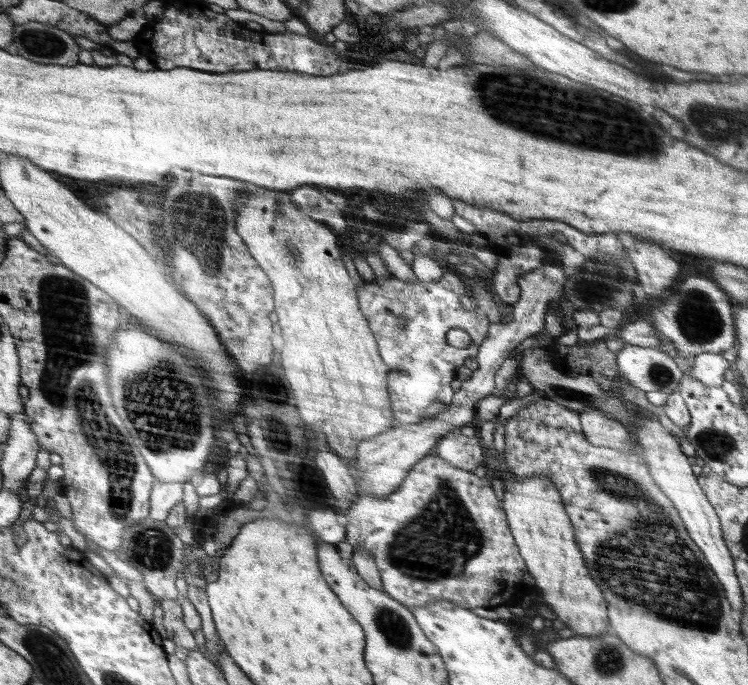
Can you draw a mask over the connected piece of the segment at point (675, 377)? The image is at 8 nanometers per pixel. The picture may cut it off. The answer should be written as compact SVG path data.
M624 345L616 355L619 372L632 386L644 392L661 391L670 382L678 382L683 378L684 373L674 359L661 349Z

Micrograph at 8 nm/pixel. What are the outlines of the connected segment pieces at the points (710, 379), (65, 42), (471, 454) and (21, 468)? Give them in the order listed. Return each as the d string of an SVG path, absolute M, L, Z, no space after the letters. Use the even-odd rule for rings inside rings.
M703 353L695 356L692 368L687 374L699 380L704 386L720 387L731 364L731 357L725 354Z
M38 21L18 25L9 51L42 64L78 66L83 48L74 35L53 23Z
M450 432L439 440L434 453L443 457L444 460L448 461L448 464L474 471L483 464L482 460L486 456L486 449L478 436L467 437Z
M12 414L13 431L5 446L2 468L5 474L4 486L17 492L26 491L27 484L36 470L38 454L42 450L38 437L29 423L29 414Z

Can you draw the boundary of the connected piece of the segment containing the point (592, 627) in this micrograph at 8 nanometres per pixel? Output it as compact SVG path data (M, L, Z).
M533 474L533 476L529 476L526 478L524 482L516 482L513 477L510 477L505 483L504 490L504 512L508 512L508 520L512 520L512 532L516 532L516 544L520 544L520 552L524 552L524 560L528 560L528 572L532 574L532 577L536 581L535 586L541 591L544 601L552 608L552 610L556 610L556 616L564 622L564 624L560 624L560 620L557 619L558 626L566 626L570 630L574 631L575 636L581 635L584 637L598 637L600 635L604 635L606 632L606 628L608 628L608 616L606 616L606 600L604 600L604 596L602 596L602 592L598 590L598 586L596 586L596 582L588 576L588 570L586 570L586 566L584 566L584 558L582 558L582 554L580 554L580 550L578 550L578 546L576 546L576 542L574 542L574 530L572 530L572 524L570 524L570 520L568 520L568 516L566 516L566 512L564 512L564 506L562 506L562 498L560 498L560 493L557 491L557 488L554 488L554 484L550 478L548 478L547 474Z

